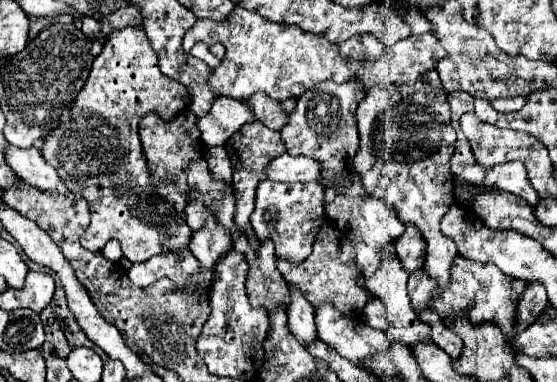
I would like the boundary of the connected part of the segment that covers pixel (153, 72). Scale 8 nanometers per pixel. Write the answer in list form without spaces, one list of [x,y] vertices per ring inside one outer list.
[[[127,27],[121,31],[113,31],[109,35],[103,53],[93,61],[89,79],[79,91],[71,115],[67,123],[61,123],[51,135],[47,135],[43,145],[43,157],[49,165],[53,165],[69,187],[69,191],[79,193],[87,199],[91,209],[91,225],[81,235],[81,245],[89,251],[101,251],[107,241],[117,239],[121,243],[123,255],[131,263],[145,263],[147,259],[161,253],[177,253],[189,247],[193,231],[181,215],[177,215],[175,207],[157,195],[157,187],[153,183],[155,175],[149,169],[149,163],[143,153],[139,153],[139,121],[147,113],[155,113],[165,121],[183,115],[191,105],[191,93],[175,79],[169,79],[159,69],[159,57],[151,47],[143,27]]]

